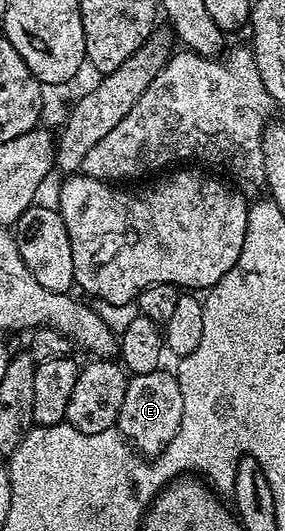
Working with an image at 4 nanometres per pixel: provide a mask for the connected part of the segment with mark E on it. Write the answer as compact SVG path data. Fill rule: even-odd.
M161 367L146 375L129 376L126 399L122 399L122 411L118 428L125 441L144 455L161 453L174 439L182 423L182 387L178 387L175 372Z

